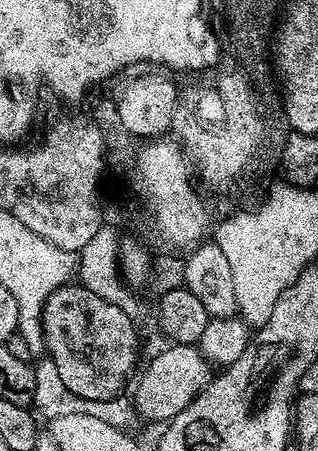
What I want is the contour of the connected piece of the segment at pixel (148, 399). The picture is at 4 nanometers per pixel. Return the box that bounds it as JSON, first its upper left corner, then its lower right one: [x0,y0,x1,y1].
[132,343,212,425]

